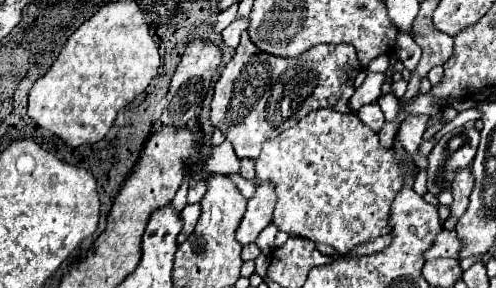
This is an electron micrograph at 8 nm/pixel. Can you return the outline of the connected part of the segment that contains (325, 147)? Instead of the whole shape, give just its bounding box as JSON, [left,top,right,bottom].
[255,109,403,255]

